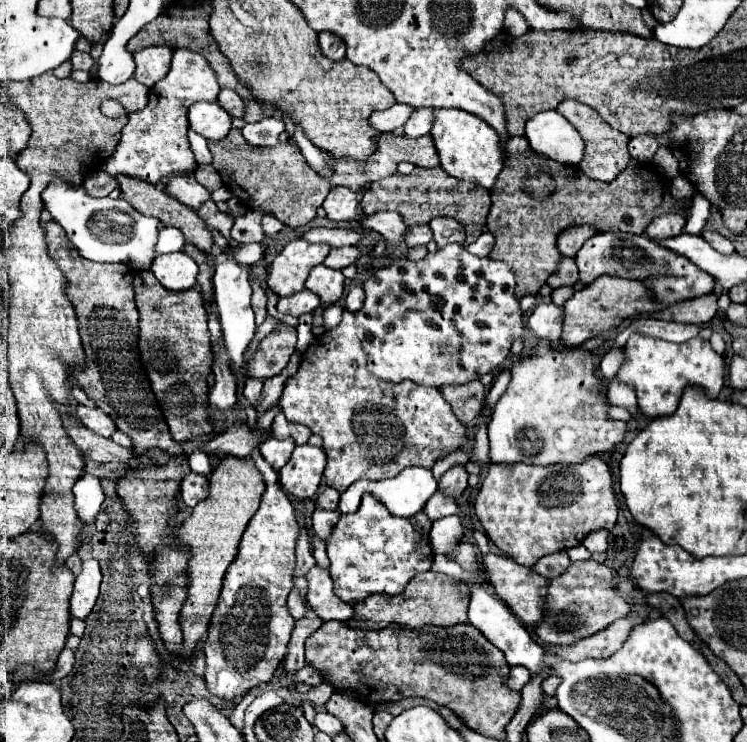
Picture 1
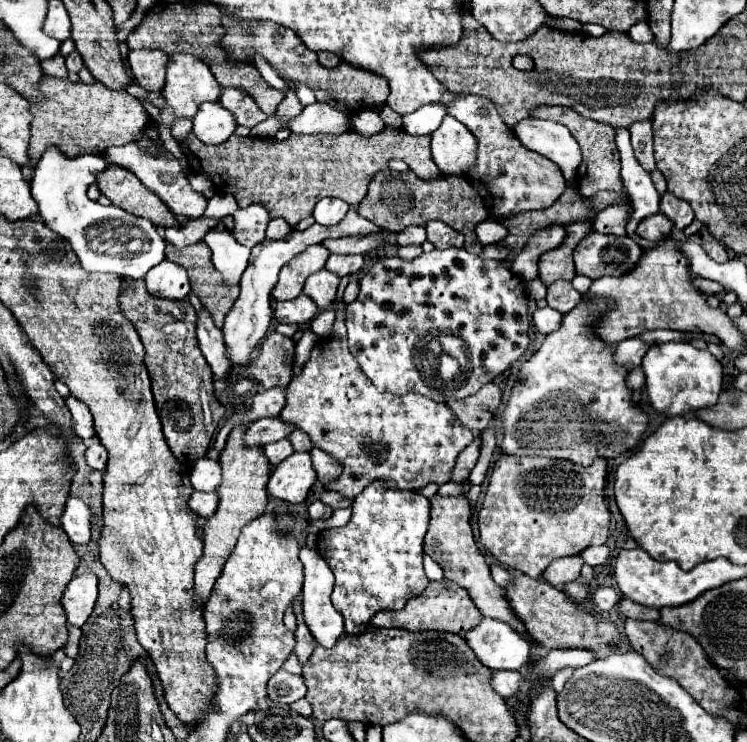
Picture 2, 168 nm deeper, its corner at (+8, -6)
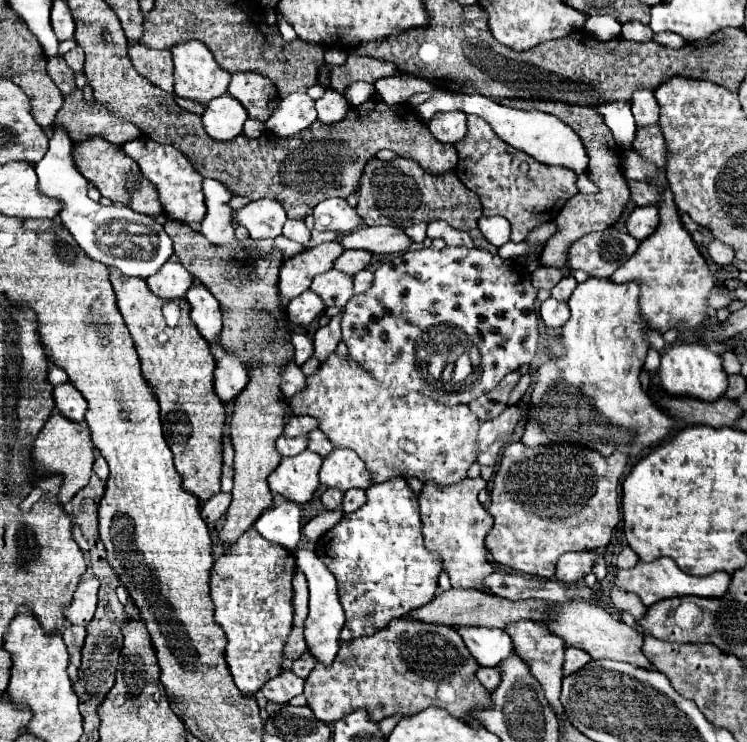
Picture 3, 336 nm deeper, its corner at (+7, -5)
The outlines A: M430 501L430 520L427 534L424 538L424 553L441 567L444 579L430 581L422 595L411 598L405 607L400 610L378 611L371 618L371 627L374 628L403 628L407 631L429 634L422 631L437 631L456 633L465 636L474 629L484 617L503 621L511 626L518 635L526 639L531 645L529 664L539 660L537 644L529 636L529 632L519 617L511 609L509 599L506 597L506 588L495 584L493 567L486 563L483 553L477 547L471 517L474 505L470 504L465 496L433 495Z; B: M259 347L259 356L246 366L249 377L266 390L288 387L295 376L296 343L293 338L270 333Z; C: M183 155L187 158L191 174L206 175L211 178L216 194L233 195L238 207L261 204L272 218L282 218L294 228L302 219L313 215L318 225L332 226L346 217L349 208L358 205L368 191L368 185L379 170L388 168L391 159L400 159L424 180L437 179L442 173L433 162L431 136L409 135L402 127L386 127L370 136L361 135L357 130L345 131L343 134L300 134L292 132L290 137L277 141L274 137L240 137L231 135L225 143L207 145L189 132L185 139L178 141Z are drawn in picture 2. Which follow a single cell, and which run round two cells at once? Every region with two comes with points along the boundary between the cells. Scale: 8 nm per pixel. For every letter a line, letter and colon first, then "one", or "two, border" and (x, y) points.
A: two, border (444, 579), (452, 580), (458, 584), (468, 594), (476, 608), (483, 615)
B: one
C: two, border (350, 207), (341, 198), (325, 196), (314, 206), (312, 214)

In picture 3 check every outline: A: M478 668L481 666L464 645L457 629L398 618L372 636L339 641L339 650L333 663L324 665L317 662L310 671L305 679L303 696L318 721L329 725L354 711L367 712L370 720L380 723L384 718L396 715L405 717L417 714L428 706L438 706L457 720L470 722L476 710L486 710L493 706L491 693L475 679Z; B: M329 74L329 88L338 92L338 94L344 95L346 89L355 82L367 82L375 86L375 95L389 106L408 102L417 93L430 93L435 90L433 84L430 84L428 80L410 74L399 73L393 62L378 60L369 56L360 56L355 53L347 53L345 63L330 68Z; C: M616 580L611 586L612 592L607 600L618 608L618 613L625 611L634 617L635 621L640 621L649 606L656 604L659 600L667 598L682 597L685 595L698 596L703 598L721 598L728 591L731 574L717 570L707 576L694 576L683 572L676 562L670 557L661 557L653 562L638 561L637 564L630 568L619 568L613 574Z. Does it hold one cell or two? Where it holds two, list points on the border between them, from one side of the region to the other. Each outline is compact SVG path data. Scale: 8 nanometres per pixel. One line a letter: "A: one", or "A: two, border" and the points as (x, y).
A: one
B: two, border (398, 73), (382, 76), (372, 84)
C: two, border (613, 584), (635, 593), (647, 607)

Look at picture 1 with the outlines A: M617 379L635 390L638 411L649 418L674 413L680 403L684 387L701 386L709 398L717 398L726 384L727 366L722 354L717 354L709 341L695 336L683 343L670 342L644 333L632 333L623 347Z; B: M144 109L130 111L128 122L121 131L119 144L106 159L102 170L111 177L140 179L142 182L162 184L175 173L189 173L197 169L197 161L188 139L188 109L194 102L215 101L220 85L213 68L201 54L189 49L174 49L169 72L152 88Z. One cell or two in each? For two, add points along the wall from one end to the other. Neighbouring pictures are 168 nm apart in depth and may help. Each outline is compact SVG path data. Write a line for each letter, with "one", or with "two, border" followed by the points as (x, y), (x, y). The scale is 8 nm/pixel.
A: one
B: one

